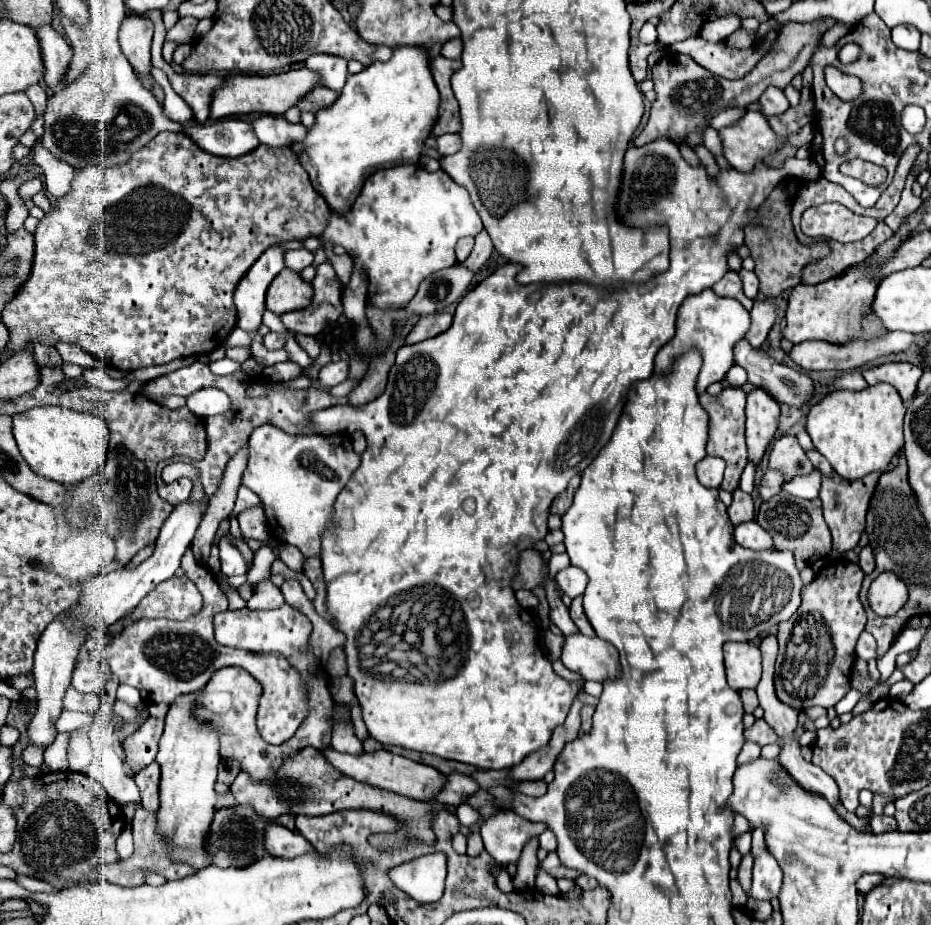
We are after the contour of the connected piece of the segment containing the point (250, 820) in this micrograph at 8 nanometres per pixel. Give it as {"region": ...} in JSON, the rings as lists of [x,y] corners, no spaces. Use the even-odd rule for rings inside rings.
{"region":[[[236,804],[232,808],[220,808],[214,812],[210,830],[206,834],[206,852],[212,858],[214,866],[220,868],[244,868],[254,864],[258,858],[266,856],[264,850],[264,832],[270,824],[280,824],[290,830],[294,830],[294,816],[280,816],[276,820],[260,816],[252,806],[248,804]]]}

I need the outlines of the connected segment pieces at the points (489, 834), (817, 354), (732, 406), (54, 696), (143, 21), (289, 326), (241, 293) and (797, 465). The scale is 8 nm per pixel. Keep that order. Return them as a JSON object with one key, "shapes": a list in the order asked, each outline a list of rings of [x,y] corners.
{"shapes":[[[[498,810],[480,822],[480,836],[488,854],[502,866],[518,862],[524,844],[546,830],[546,824],[534,824],[512,810]]],[[[888,332],[880,338],[872,338],[872,340],[852,340],[846,344],[830,344],[830,342],[800,342],[792,348],[790,358],[802,366],[804,370],[854,370],[860,368],[868,362],[874,362],[882,356],[890,356],[890,354],[898,354],[898,352],[906,352],[912,344],[914,344],[914,336],[912,332]]],[[[724,388],[720,396],[700,396],[702,408],[708,412],[708,446],[706,452],[710,456],[720,456],[726,462],[726,472],[722,480],[722,488],[728,492],[734,492],[738,488],[740,474],[748,462],[746,454],[746,442],[744,442],[744,404],[746,404],[746,394],[742,388]]],[[[50,622],[46,626],[46,630],[42,632],[40,640],[38,640],[38,648],[34,654],[34,688],[36,688],[36,714],[32,716],[30,724],[28,724],[28,738],[30,744],[40,746],[40,748],[48,748],[54,738],[58,736],[56,730],[56,720],[62,712],[62,702],[64,702],[64,692],[70,686],[70,678],[72,678],[72,670],[76,664],[76,656],[78,656],[78,642],[74,642],[74,638],[70,638],[70,634],[66,634],[66,630],[62,630],[62,622]]],[[[128,14],[120,26],[120,46],[136,74],[150,74],[150,44],[154,22],[140,14]]],[[[330,262],[318,266],[314,278],[314,304],[304,310],[286,312],[280,316],[286,330],[294,334],[316,336],[326,326],[334,324],[342,314],[342,282],[338,280]]],[[[284,242],[270,246],[236,286],[234,304],[238,310],[238,326],[242,330],[254,332],[262,324],[262,314],[266,310],[266,290],[284,268],[284,254],[300,246],[302,242]]],[[[782,436],[774,442],[770,450],[768,470],[776,470],[784,476],[786,482],[794,480],[796,476],[808,476],[814,472],[814,466],[806,458],[806,452],[800,448],[794,436]]]]}

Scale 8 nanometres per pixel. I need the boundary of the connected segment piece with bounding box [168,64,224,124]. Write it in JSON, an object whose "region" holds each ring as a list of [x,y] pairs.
{"region":[[[168,64],[168,78],[172,78],[174,92],[188,102],[194,120],[204,124],[210,116],[210,96],[222,84],[222,76],[216,74],[176,74]]]}

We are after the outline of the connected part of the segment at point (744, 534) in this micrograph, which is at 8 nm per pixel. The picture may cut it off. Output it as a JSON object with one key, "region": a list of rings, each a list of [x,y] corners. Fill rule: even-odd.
{"region":[[[742,522],[734,528],[734,540],[744,546],[744,548],[752,548],[752,550],[766,550],[766,548],[774,548],[770,534],[756,522]]]}

